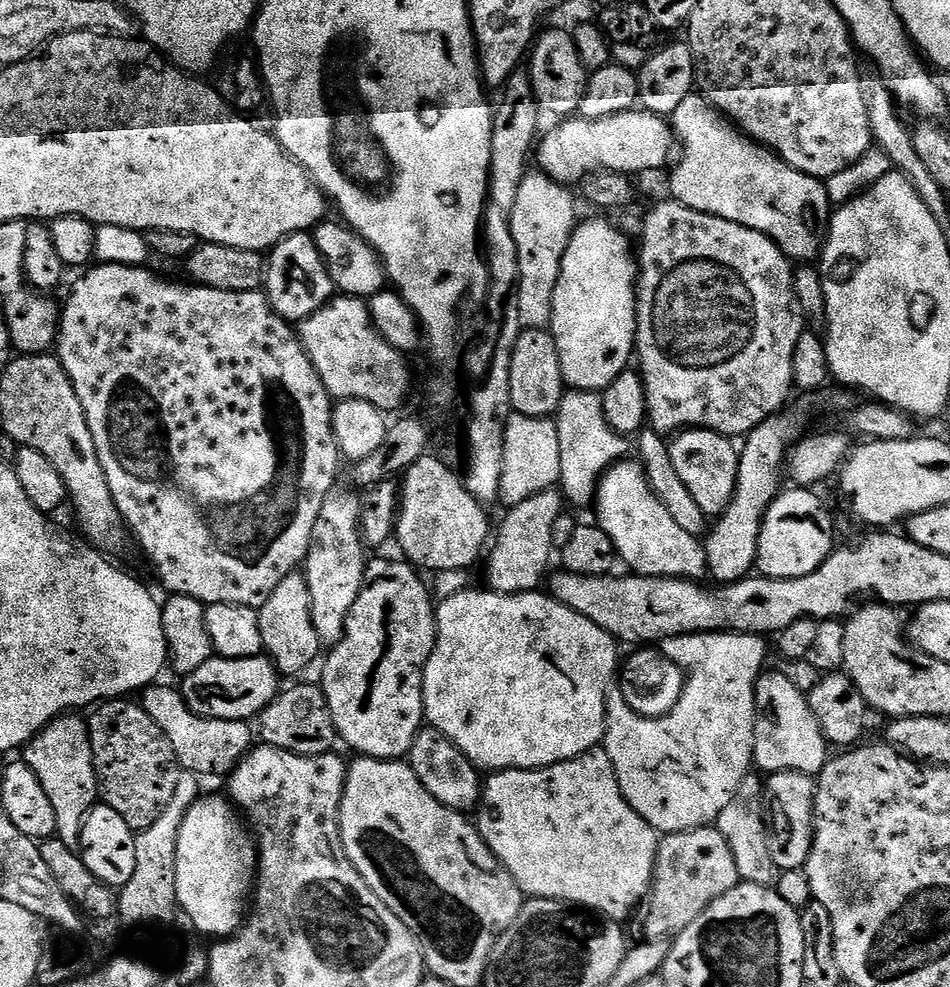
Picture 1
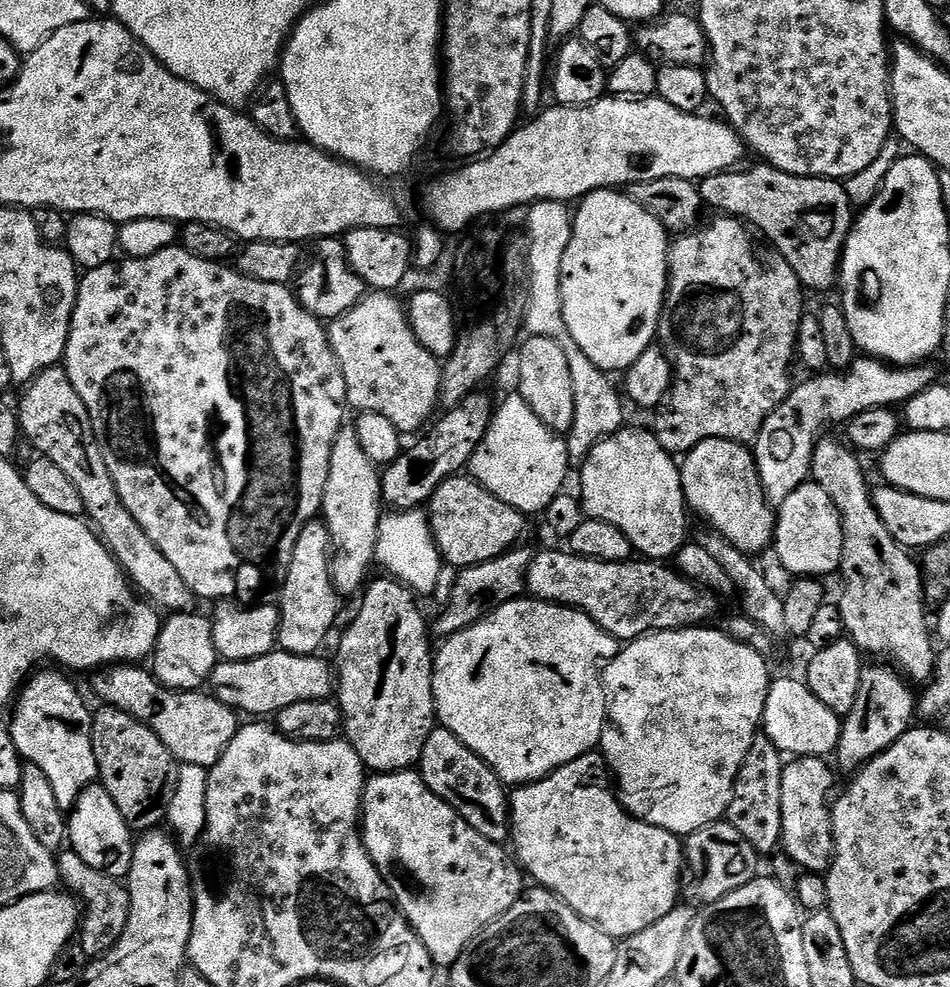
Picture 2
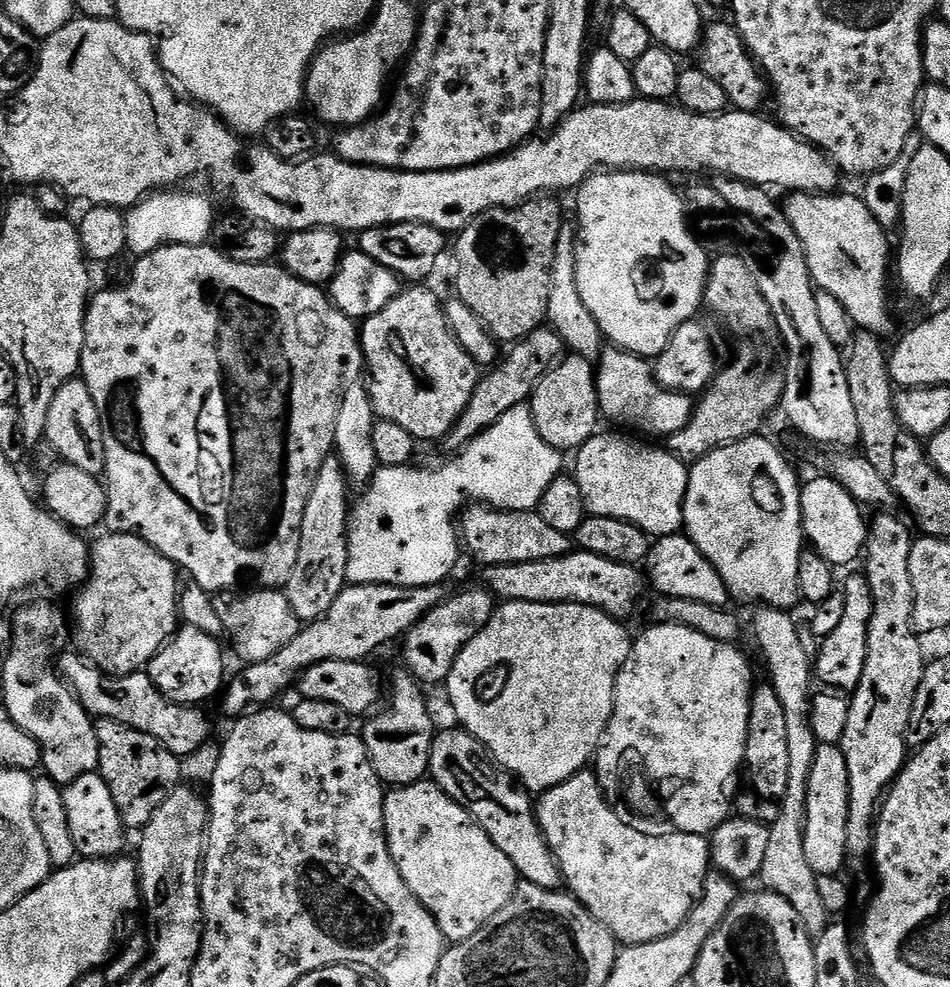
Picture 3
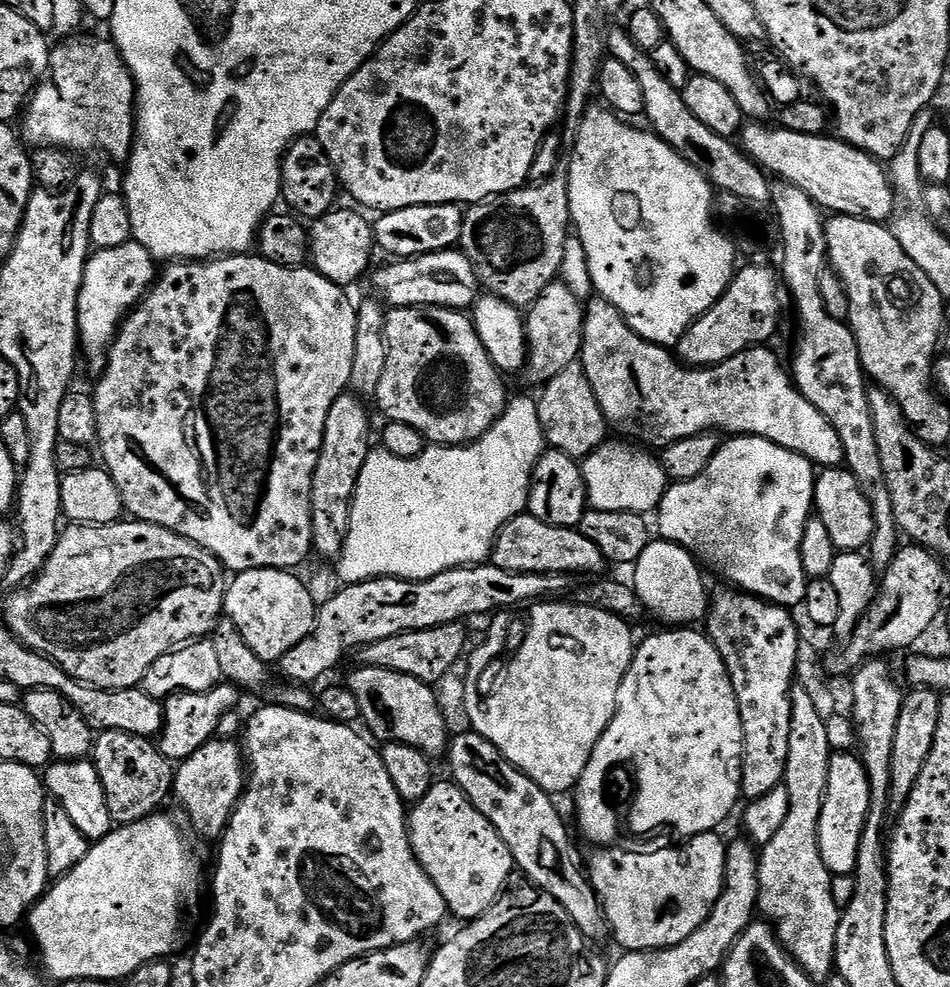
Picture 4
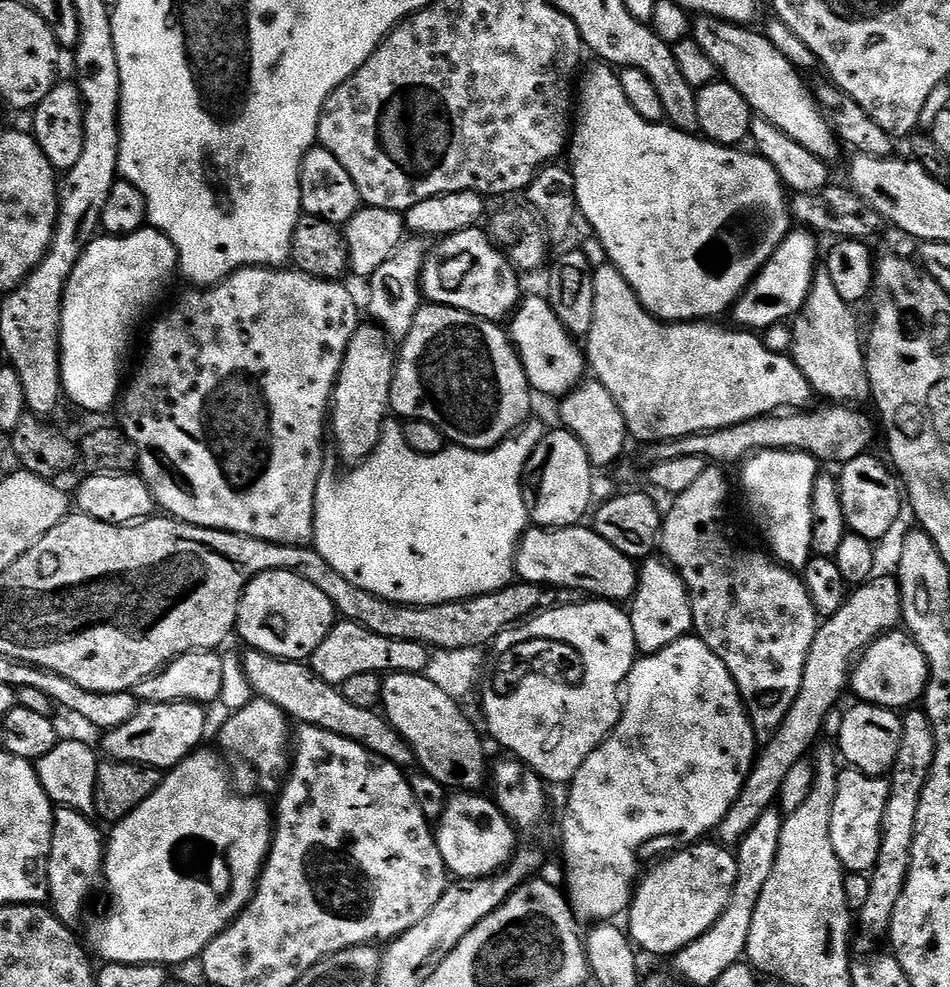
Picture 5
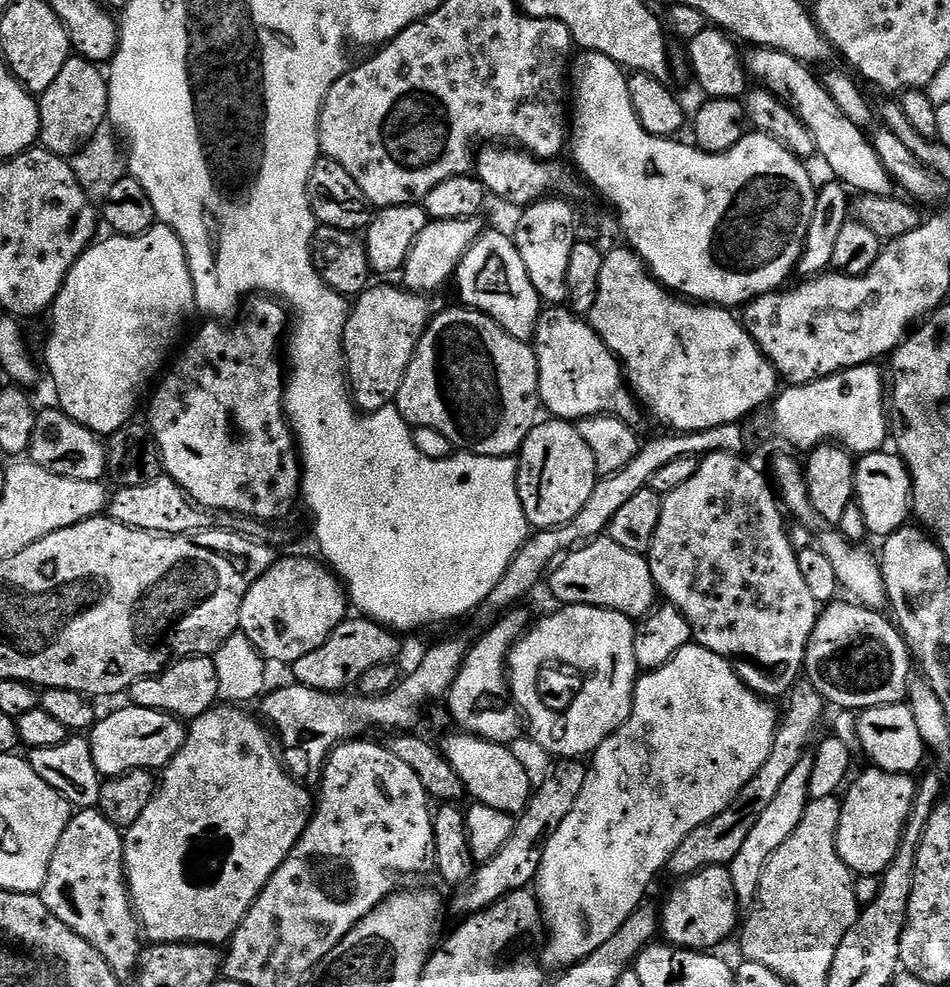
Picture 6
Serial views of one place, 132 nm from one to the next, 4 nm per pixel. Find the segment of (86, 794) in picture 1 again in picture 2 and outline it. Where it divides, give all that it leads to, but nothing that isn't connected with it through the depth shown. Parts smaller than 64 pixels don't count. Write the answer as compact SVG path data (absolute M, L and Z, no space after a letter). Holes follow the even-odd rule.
M60 670L37 671L18 693L14 704L16 717L11 717L10 727L20 759L46 774L58 806L70 810L82 790L97 783L100 771L92 745L93 709L88 709L79 690L67 678Z

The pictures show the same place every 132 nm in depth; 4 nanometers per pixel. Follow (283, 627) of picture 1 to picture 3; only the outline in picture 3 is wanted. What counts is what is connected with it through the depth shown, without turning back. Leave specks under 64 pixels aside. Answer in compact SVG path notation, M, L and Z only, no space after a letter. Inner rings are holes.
M336 454L322 462L314 490L306 501L306 514L302 514L302 538L298 546L298 562L294 562L294 574L290 574L286 595L294 614L301 622L322 618L334 598L346 587L348 575L348 530L350 527L350 504L348 508L350 481L340 457Z

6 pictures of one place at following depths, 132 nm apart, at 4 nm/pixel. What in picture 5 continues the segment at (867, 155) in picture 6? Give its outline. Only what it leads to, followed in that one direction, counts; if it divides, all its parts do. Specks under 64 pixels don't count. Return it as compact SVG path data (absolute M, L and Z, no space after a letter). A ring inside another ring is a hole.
M700 14L695 17L690 36L691 39L698 42L698 46L702 46L702 50L706 50L706 58L710 58L710 62L714 62L716 71L723 80L730 86L734 86L734 90L738 90L738 94L742 94L742 98L746 98L746 102L759 119L769 120L778 130L786 133L790 138L794 138L794 142L798 142L798 146L810 150L810 154L814 154L819 160L832 162L832 159L842 151L842 145L836 133L833 132L828 117L821 112L819 104L816 103L813 89L804 85L804 80L800 77L803 76L801 69L791 64L786 58L786 54L776 50L774 42L770 42L763 31L751 32L752 30L751 27L730 24L716 16Z

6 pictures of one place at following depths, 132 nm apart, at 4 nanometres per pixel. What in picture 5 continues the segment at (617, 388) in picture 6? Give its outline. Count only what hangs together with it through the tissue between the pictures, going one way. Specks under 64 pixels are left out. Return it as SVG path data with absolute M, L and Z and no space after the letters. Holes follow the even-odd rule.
M543 295L528 296L521 299L517 309L510 317L510 339L520 355L526 370L528 387L533 393L563 398L573 388L577 388L586 376L586 352L578 345L577 337L562 326L554 314L550 302Z

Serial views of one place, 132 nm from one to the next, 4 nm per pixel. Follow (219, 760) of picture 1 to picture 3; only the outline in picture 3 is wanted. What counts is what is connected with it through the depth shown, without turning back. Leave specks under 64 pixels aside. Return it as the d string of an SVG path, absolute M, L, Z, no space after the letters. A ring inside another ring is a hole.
M76 650L71 651L65 651L59 657L58 671L68 687L76 693L80 705L88 711L89 716L117 720L134 730L142 730L142 734L158 738L158 742L162 742L166 750L181 758L194 754L203 744L209 743L211 736L208 735L212 732L212 724L204 710L187 704L175 704L170 698L163 696L147 671L111 676L87 656Z

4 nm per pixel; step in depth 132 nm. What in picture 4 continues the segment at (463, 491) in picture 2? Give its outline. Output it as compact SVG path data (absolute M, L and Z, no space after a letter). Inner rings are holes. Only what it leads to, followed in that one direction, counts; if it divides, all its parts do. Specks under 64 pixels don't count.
M521 514L515 516L507 526L498 534L495 546L492 547L491 563L498 565L502 570L510 570L511 572L563 572L565 574L573 574L572 572L596 572L592 574L600 574L603 568L606 568L606 561L602 550L598 550L598 546L594 546L594 542L590 542L590 538L583 536L576 528L559 528L558 526L550 526L544 524L538 518L534 518L531 514Z

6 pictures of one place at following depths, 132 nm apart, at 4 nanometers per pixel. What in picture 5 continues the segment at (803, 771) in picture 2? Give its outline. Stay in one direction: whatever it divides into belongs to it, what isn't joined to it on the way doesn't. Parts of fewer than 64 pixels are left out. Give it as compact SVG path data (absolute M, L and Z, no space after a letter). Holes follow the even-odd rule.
M851 766L841 771L838 778L838 794L834 794L834 814L830 814L830 842L834 846L834 854L838 854L838 862L848 872L871 873L874 862L878 858L880 827L882 818L886 814L889 794L890 786L887 779L867 776Z

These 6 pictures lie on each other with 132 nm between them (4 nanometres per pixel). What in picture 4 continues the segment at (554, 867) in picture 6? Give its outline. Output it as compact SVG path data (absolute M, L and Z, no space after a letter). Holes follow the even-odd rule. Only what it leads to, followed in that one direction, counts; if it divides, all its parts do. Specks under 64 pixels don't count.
M660 630L653 636L648 636L643 641L637 643L636 653L632 656L630 670L626 670L626 678L622 678L622 686L618 690L618 702L616 703L616 713L610 722L610 726L602 734L602 738L594 746L590 754L590 762L586 762L586 770L582 770L580 781L574 789L576 796L576 816L580 819L580 832L589 840L592 846L608 846L621 831L616 825L616 820L612 812L604 805L604 796L600 796L600 780L602 778L602 766L616 760L636 760L636 768L640 768L640 800L636 800L636 812L632 812L632 820L638 826L650 826L651 824L664 824L664 820L672 820L672 824L677 824L684 828L684 838L691 838L703 832L716 832L719 824L731 814L736 808L736 803L741 803L742 793L740 790L740 779L742 770L740 761L744 754L744 735L742 734L742 718L740 717L740 707L738 698L734 694L734 686L726 666L722 662L722 654L713 646L712 641L700 630Z

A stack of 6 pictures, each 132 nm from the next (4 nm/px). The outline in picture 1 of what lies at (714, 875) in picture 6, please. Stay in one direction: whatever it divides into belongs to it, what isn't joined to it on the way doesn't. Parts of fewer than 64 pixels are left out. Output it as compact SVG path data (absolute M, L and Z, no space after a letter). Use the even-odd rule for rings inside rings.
M602 747L591 748L578 758L570 758L566 762L558 762L549 768L506 768L496 770L482 784L482 807L479 809L478 827L480 835L490 846L490 850L504 864L505 870L512 875L514 882L524 891L525 897L537 900L563 900L564 903L591 910L607 919L624 922L624 919L641 907L647 897L656 874L656 852L660 849L660 840L655 828L650 827L635 810L628 805L628 799L622 794L620 784L616 780L614 762L610 762L610 754Z

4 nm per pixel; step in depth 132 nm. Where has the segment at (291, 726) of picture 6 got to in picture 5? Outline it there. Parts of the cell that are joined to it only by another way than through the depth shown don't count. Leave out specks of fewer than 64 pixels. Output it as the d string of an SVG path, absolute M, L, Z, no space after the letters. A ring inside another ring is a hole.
M254 698L246 706L242 706L242 710L231 713L227 718L229 720L220 728L219 747L225 753L233 752L246 763L252 764L253 770L266 783L279 785L290 771L290 721L286 713L274 706L274 702Z

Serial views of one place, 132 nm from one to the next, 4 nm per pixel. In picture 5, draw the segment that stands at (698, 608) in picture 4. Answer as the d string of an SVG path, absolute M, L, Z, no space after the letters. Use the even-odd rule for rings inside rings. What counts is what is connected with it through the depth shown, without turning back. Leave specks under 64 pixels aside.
M649 558L639 565L636 595L630 601L628 617L634 626L636 647L644 654L662 650L693 631L692 607L684 579L667 560Z

